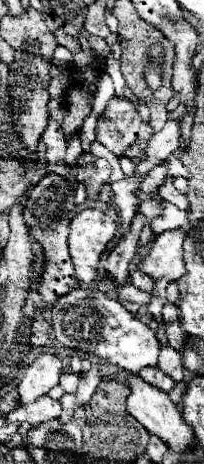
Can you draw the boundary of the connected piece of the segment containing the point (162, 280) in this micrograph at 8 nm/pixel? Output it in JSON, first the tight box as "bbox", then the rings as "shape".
{"bbox":[137,227,187,345],"shape":[[[181,227],[171,229],[171,231],[163,231],[153,241],[149,255],[145,259],[141,259],[139,265],[137,265],[137,269],[149,273],[157,281],[155,291],[153,291],[155,299],[149,303],[147,311],[159,323],[159,327],[157,327],[155,333],[157,333],[159,343],[163,343],[163,345],[169,345],[167,337],[165,337],[163,323],[161,323],[161,309],[167,303],[165,287],[171,281],[177,281],[177,279],[183,277],[183,271],[185,271],[185,263],[183,263],[183,239],[185,239],[185,235],[187,235],[187,231],[181,229]]]}

